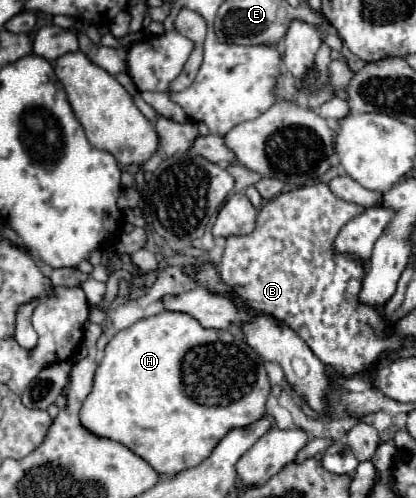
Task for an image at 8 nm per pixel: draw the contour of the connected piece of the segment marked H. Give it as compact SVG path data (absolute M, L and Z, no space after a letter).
M167 311L167 313L157 313L153 317L141 319L137 323L133 323L131 327L119 331L109 345L105 347L105 355L95 371L95 381L93 381L93 389L87 395L83 407L81 407L81 423L95 435L99 437L107 437L113 441L123 443L125 447L129 447L133 453L137 453L139 457L143 457L155 471L159 471L161 475L173 477L185 469L197 467L203 459L207 459L211 455L211 451L215 449L215 445L231 431L231 429L239 429L239 427L247 427L255 421L259 421L261 417L265 417L267 409L267 397L271 391L271 383L265 371L265 363L263 359L245 343L245 339L241 335L233 335L227 329L205 329L201 327L201 323L197 323L197 319L193 319L191 315L185 313L175 313L175 311Z

